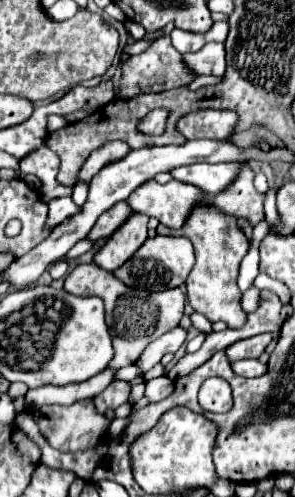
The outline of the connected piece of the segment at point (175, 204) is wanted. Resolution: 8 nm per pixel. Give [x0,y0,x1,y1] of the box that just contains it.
[125,180,209,228]

